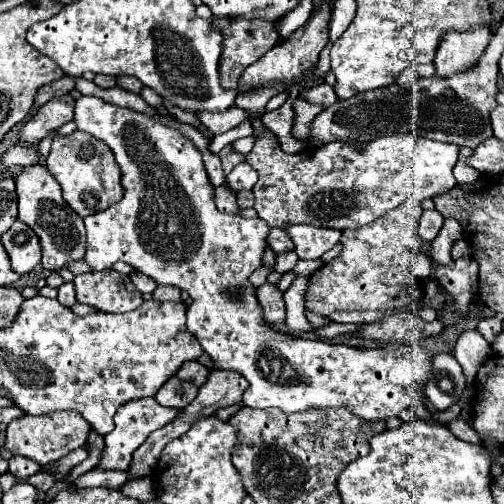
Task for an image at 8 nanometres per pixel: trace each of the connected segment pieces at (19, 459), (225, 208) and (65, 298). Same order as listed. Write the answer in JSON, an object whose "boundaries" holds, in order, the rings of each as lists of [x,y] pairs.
{"boundaries":[[[[13,456],[9,460],[9,472],[17,478],[27,478],[39,472],[39,464],[31,458],[23,458],[23,456]]],[[[225,186],[215,188],[215,204],[225,214],[239,214],[239,206],[237,206],[235,194],[231,190],[227,190]]],[[[65,282],[61,288],[59,288],[59,298],[57,298],[61,304],[65,304],[65,306],[73,306],[75,302],[77,302],[77,298],[75,298],[75,286],[73,286],[73,282]]]]}

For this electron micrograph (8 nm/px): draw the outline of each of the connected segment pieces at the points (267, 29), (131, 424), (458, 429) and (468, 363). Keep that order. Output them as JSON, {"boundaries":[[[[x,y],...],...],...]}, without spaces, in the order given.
{"boundaries":[[[[213,16],[213,26],[217,26],[217,30],[225,34],[223,54],[219,60],[219,72],[223,78],[223,86],[231,86],[231,88],[239,88],[239,78],[243,70],[249,64],[257,62],[265,52],[269,52],[279,42],[273,22],[247,22],[245,18],[235,18],[235,22],[227,22],[227,20]]],[[[141,398],[135,402],[123,404],[115,414],[115,430],[103,438],[105,446],[101,450],[101,460],[99,460],[97,468],[127,472],[131,466],[131,460],[133,460],[133,452],[145,442],[147,434],[151,434],[153,430],[171,422],[177,414],[181,414],[181,408],[165,408],[165,406],[157,404],[155,398]]],[[[457,418],[457,420],[451,420],[449,424],[449,430],[457,436],[457,438],[461,438],[461,440],[467,440],[467,442],[473,442],[473,444],[479,444],[481,440],[479,440],[479,434],[473,430],[473,426],[471,424],[467,424],[463,418]]],[[[465,330],[455,344],[453,356],[457,358],[457,362],[463,368],[463,374],[467,378],[467,382],[475,380],[475,374],[479,370],[479,366],[493,354],[489,342],[477,332],[477,330]]]]}

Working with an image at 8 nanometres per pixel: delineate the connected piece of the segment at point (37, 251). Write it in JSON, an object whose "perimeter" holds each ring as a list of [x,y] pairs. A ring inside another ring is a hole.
{"perimeter":[[[17,220],[3,236],[1,236],[1,242],[11,258],[11,266],[15,272],[19,274],[27,274],[31,272],[37,264],[41,264],[41,242],[39,242],[39,236],[27,226],[23,224],[21,220]],[[19,232],[25,232],[27,234],[27,242],[25,244],[15,244],[13,238],[15,234]]]}

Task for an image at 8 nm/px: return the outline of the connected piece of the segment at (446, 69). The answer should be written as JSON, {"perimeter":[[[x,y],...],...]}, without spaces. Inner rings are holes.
{"perimeter":[[[487,24],[475,26],[473,30],[447,32],[433,60],[437,68],[435,76],[457,74],[459,70],[467,70],[467,66],[473,66],[487,48],[487,44],[491,42],[491,38],[493,38],[491,28]]]}

